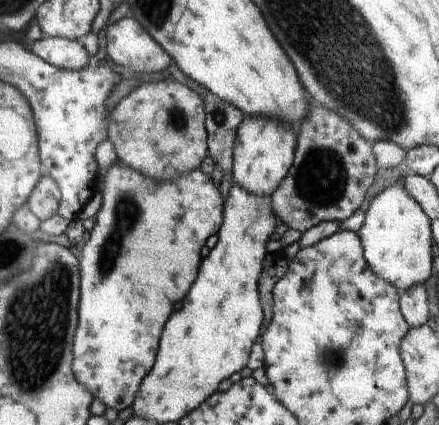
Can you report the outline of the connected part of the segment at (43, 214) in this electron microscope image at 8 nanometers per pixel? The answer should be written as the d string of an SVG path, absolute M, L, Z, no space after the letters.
M43 174L28 198L30 211L41 221L46 221L57 213L61 191L52 176Z

